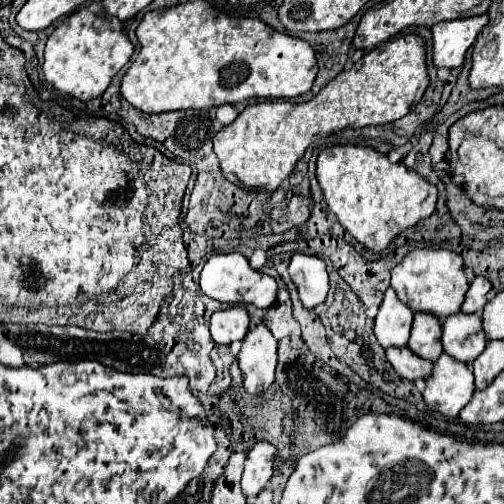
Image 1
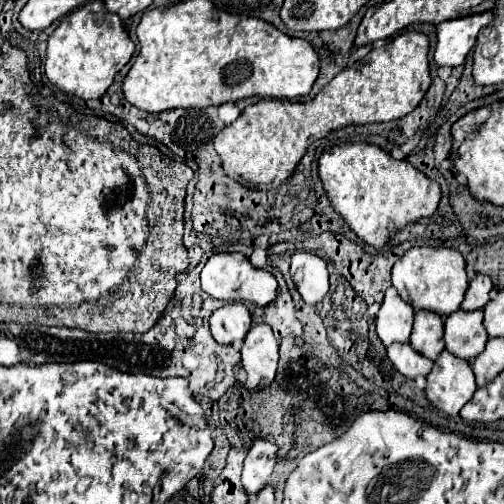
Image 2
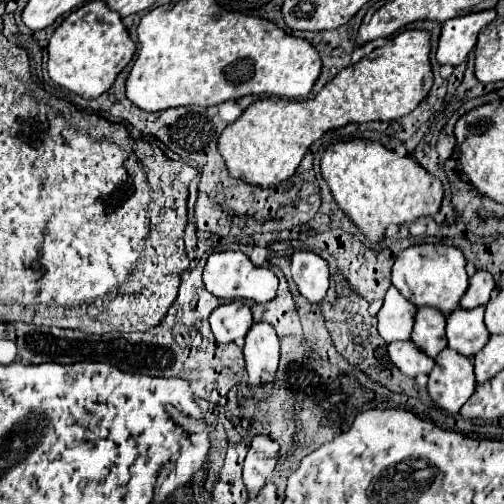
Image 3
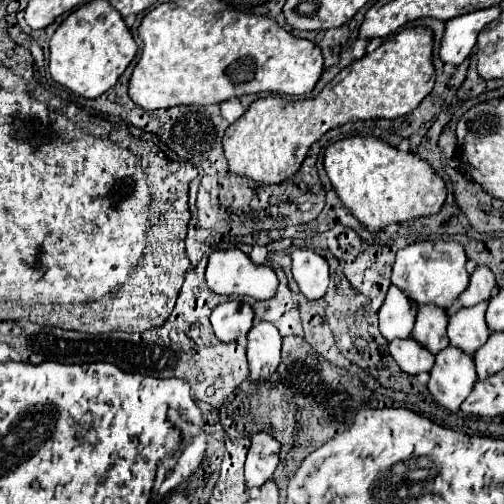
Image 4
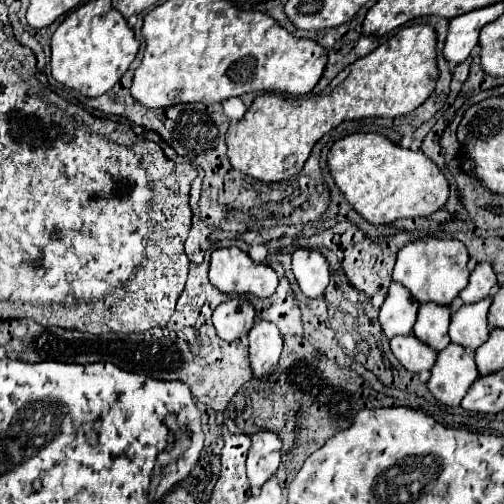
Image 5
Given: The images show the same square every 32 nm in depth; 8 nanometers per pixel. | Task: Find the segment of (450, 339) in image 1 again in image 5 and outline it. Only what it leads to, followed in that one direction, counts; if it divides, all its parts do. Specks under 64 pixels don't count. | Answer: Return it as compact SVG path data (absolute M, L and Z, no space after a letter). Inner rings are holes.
M492 298L478 300L478 304L464 304L458 312L452 314L450 322L450 338L456 344L462 344L466 350L476 350L480 344L488 340L490 326L488 326L488 308Z

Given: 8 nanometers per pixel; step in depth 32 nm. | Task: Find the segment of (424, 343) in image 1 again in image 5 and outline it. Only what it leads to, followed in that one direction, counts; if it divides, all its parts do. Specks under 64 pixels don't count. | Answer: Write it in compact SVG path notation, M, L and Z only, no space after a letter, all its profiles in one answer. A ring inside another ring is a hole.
M420 304L414 334L428 346L436 348L436 352L440 352L450 344L448 324L450 324L450 306L440 308L440 304Z

